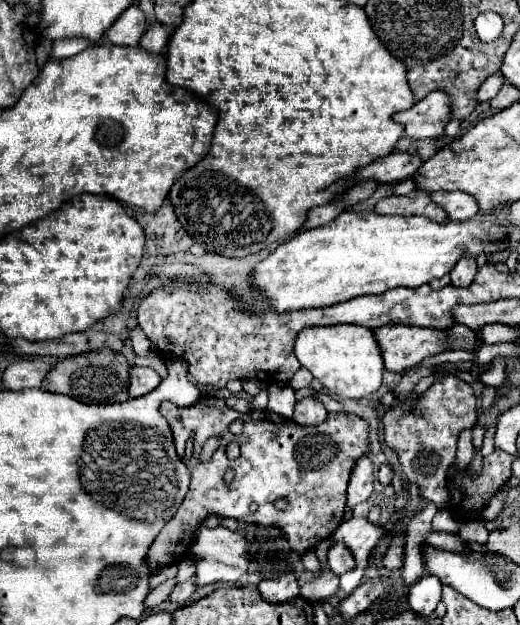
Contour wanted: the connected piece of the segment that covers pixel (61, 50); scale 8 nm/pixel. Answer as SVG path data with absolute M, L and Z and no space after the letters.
M64 39L64 41L54 41L52 51L50 51L50 59L68 59L78 55L80 51L84 51L86 45L84 41L76 41L76 39Z

